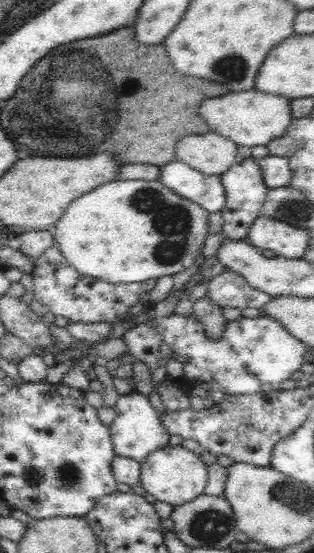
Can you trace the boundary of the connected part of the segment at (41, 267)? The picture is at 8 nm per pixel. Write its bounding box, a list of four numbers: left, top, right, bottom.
[32,246,156,323]

